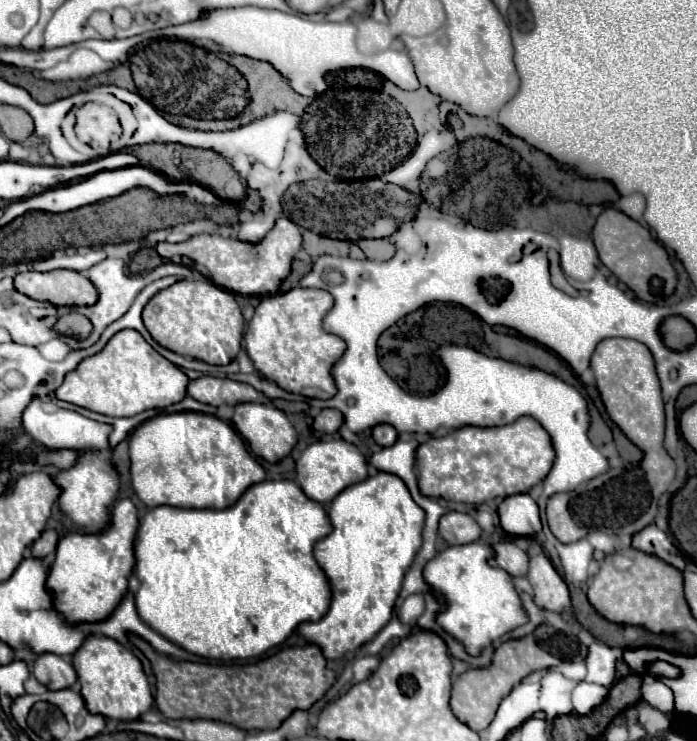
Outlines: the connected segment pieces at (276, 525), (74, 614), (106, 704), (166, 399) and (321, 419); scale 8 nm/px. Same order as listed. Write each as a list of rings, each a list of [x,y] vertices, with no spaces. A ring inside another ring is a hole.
[[[289,479],[255,483],[237,499],[235,505],[231,505],[227,509],[179,509],[179,507],[169,507],[169,505],[155,507],[141,521],[137,541],[135,541],[135,559],[137,559],[135,573],[137,573],[137,579],[141,581],[137,597],[135,597],[137,613],[153,631],[167,637],[171,643],[183,647],[185,651],[189,651],[193,655],[207,657],[207,659],[221,659],[221,661],[257,657],[261,653],[269,651],[271,647],[283,643],[295,631],[295,627],[299,623],[317,621],[317,619],[321,619],[321,615],[327,613],[329,603],[331,603],[331,591],[329,591],[325,573],[313,559],[313,545],[317,543],[317,539],[321,539],[325,535],[329,535],[329,519],[325,519],[325,507],[321,503],[309,499],[301,491],[301,487]]]
[[[119,499],[111,511],[111,525],[103,533],[87,535],[87,533],[69,533],[65,535],[59,545],[57,545],[57,555],[51,565],[49,577],[47,577],[47,587],[53,591],[53,609],[69,623],[99,623],[101,619],[107,619],[115,607],[121,603],[121,599],[127,595],[127,585],[129,585],[129,575],[133,571],[133,541],[135,533],[139,527],[137,519],[137,507],[133,505],[131,499]]]
[[[95,635],[87,637],[79,651],[73,655],[73,667],[81,683],[81,695],[91,713],[109,719],[135,721],[151,709],[153,695],[139,659],[115,639]]]
[[[125,329],[113,335],[103,351],[83,359],[55,393],[57,399],[109,417],[133,417],[147,409],[179,403],[187,395],[187,383],[189,377],[179,367],[161,357],[137,331]]]
[[[323,409],[315,419],[313,419],[313,427],[317,431],[325,431],[325,433],[335,433],[339,427],[343,425],[343,415],[337,409]]]

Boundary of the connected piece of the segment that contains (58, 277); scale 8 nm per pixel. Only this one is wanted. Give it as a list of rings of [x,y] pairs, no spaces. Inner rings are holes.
[[[55,269],[49,273],[19,273],[13,279],[13,285],[19,293],[37,299],[49,301],[53,305],[93,305],[97,303],[97,291],[93,283],[77,271]]]

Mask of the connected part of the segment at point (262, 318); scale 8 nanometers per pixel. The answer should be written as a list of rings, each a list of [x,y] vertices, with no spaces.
[[[295,287],[281,295],[263,297],[249,321],[249,337],[245,333],[245,349],[257,371],[289,393],[331,399],[337,393],[331,365],[345,353],[345,341],[323,331],[323,317],[331,307],[333,297],[323,289]]]

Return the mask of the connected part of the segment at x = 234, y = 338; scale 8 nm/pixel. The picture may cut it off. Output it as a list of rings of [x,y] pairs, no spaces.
[[[209,279],[177,281],[173,287],[159,291],[145,305],[143,323],[151,337],[165,349],[183,357],[201,359],[211,365],[229,365],[241,349],[243,315],[233,293],[217,287]]]

